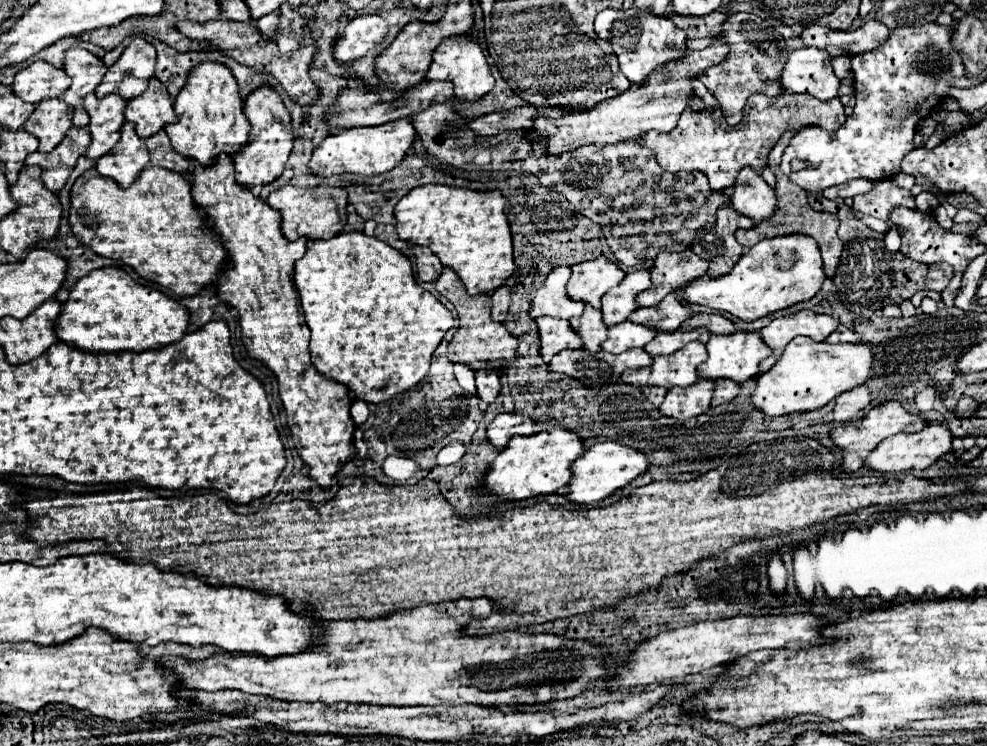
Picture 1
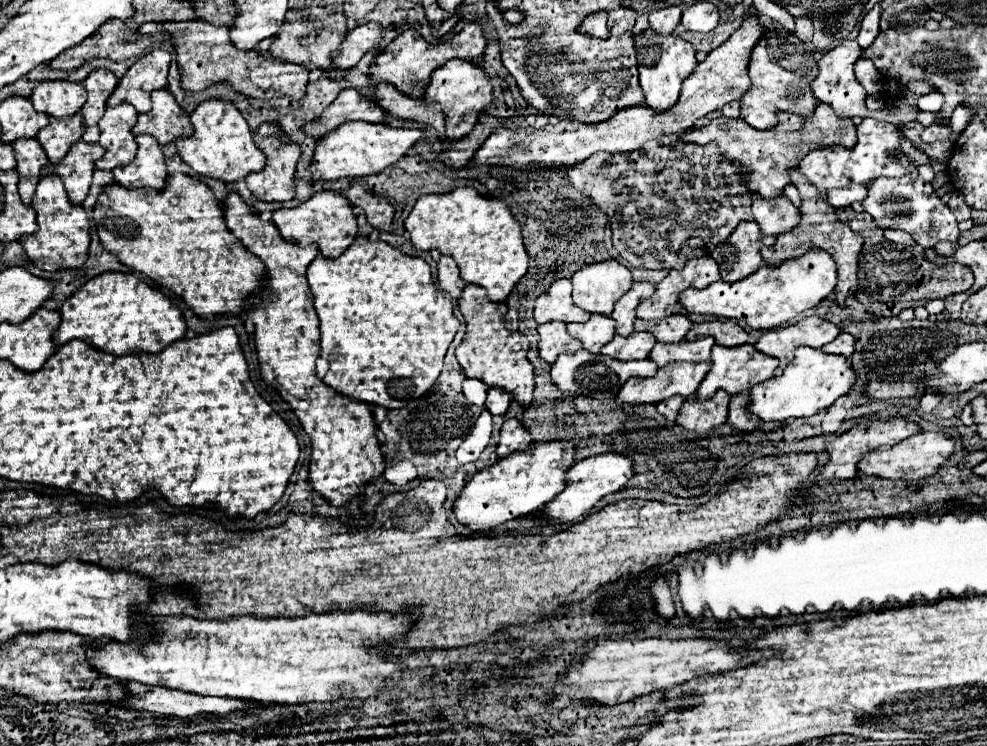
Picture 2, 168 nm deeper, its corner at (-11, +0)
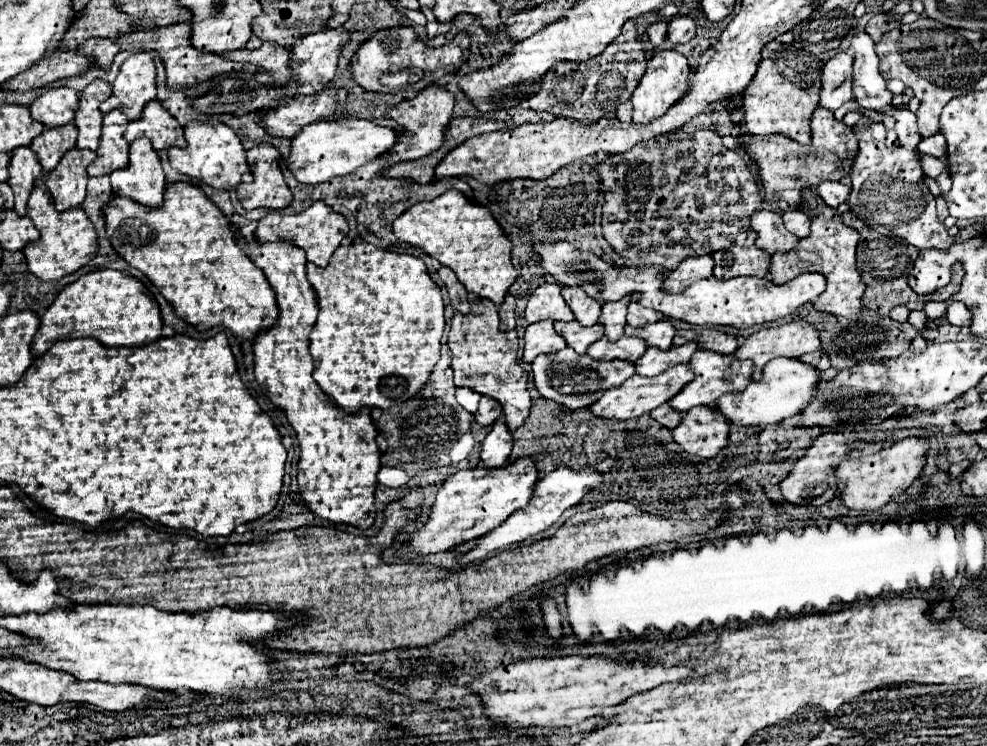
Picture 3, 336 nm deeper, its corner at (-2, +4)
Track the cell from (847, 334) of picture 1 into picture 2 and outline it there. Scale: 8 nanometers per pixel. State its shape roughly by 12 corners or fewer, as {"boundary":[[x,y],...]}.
{"boundary":[[841,334],[821,350],[827,354],[853,354],[853,336]]}

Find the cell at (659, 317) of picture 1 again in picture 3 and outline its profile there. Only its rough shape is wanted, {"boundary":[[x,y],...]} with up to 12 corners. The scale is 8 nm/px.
{"boundary":[[670,320],[642,328],[626,326],[624,334],[644,338],[648,346],[666,350],[676,328]]}

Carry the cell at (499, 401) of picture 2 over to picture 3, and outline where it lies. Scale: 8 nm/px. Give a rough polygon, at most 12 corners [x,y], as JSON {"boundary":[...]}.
{"boundary":[[482,396],[476,422],[494,424],[502,416],[500,402]]}

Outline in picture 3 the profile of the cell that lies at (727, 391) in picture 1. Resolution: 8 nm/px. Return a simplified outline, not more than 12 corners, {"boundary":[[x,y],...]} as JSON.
{"boundary":[[730,422],[730,442],[744,442],[758,428],[740,428]]}

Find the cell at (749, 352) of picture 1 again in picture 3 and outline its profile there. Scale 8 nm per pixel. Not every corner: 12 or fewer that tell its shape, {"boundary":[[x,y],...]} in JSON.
{"boundary":[[698,350],[674,410],[716,406],[752,382],[754,362]]}

